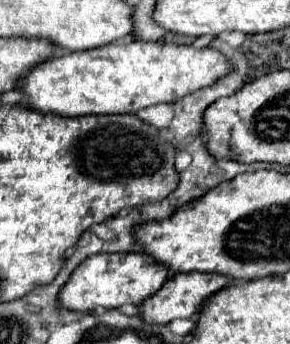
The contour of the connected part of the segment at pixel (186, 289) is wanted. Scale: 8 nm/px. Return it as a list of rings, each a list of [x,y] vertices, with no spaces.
[[[176,273],[176,277],[168,279],[164,287],[144,301],[144,313],[140,315],[150,325],[166,325],[174,319],[186,319],[202,311],[204,301],[212,297],[216,291],[224,289],[232,283],[232,277],[218,275],[218,273]]]

